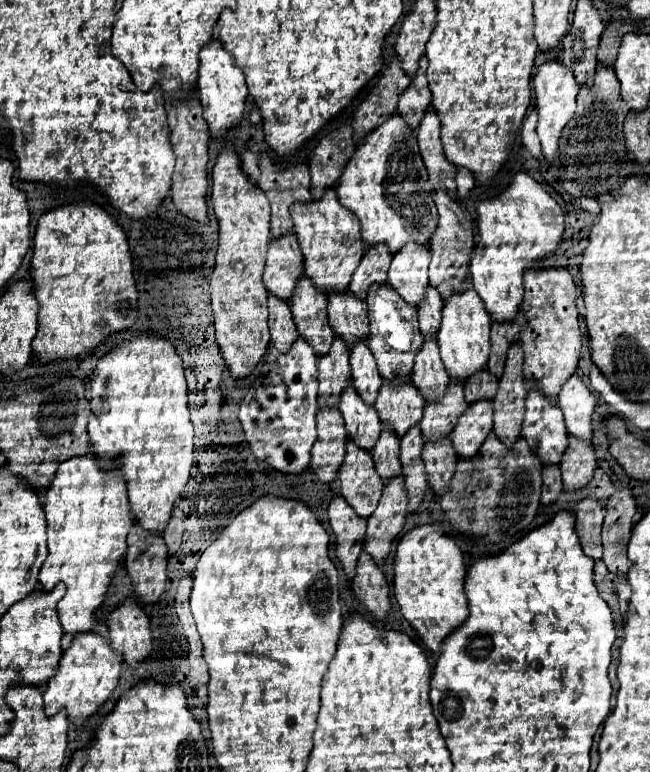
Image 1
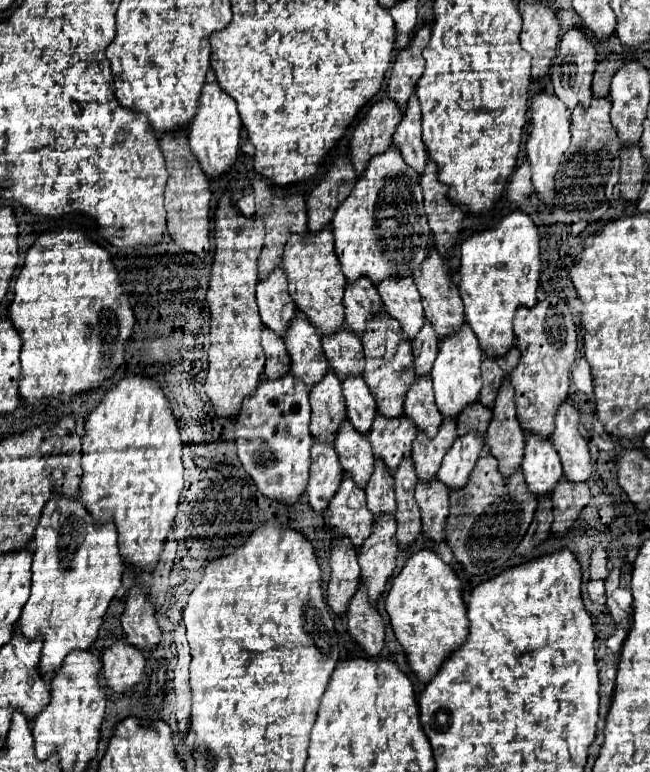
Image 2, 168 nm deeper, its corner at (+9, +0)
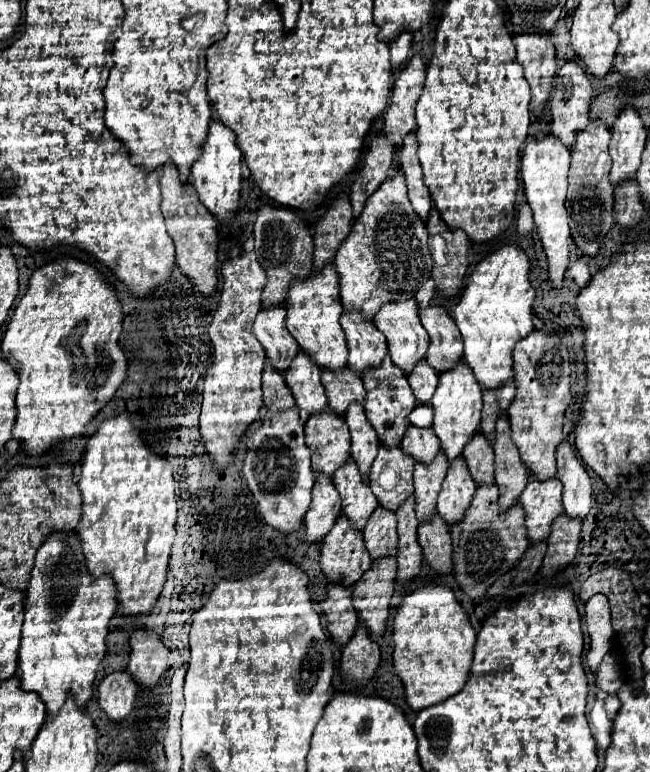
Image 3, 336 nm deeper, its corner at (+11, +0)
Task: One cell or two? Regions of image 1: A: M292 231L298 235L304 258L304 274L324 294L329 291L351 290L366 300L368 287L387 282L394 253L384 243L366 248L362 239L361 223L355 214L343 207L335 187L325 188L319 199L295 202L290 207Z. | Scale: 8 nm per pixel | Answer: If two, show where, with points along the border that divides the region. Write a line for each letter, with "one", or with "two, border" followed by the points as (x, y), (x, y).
A: two, border (366, 248), (351, 275), (347, 285), (348, 288)

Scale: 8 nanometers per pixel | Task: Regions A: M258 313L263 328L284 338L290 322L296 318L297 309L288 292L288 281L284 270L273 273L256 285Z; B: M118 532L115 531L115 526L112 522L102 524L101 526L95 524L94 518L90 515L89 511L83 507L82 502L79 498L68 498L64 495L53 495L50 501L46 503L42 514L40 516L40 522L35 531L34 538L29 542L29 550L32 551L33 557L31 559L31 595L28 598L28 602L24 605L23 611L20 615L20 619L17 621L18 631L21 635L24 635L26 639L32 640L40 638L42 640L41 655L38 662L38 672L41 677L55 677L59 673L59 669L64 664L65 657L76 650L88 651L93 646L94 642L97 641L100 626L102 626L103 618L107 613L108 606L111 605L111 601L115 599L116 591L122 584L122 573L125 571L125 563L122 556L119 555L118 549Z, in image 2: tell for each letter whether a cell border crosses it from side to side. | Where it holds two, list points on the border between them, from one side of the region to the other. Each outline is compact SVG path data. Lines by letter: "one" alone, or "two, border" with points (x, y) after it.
A: one
B: one

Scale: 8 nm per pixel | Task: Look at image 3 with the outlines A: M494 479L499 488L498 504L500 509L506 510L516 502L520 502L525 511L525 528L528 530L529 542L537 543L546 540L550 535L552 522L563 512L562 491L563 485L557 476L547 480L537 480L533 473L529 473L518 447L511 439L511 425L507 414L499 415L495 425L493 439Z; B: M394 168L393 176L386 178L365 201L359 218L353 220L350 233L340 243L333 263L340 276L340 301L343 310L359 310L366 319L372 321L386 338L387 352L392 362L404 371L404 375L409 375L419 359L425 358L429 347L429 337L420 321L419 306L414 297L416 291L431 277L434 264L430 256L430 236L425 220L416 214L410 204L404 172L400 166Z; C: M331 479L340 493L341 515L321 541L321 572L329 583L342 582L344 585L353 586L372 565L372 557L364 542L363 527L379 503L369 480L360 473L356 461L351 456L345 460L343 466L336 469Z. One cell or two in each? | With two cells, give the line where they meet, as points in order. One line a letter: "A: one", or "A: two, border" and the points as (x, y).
A: two, border (529, 473), (525, 486), (519, 495), (519, 501)
B: two, border (413, 297), (400, 301), (386, 301), (374, 313), (372, 320)
C: two, border (341, 514), (343, 513), (348, 517), (353, 528), (362, 530)

